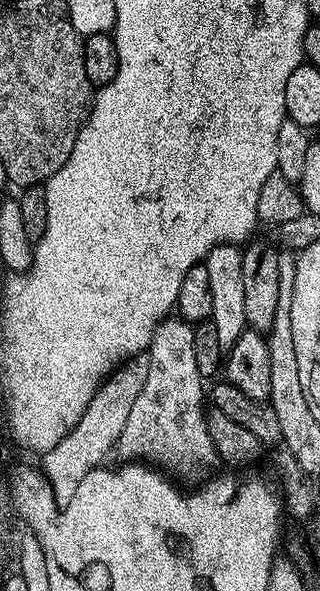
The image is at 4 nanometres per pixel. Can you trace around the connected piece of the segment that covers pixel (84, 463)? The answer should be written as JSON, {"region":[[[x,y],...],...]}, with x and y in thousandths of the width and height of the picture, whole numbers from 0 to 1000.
{"region":[[[459,597],[416,599],[397,613],[363,621],[325,646],[294,663],[294,677],[269,684],[269,697],[256,697],[256,711],[231,717],[231,724],[169,758],[134,763],[138,788],[131,800],[150,814],[150,824],[163,827],[178,858],[197,860],[219,853],[231,841],[231,831],[269,799],[303,794],[313,782],[350,760],[375,755],[381,724],[394,724],[394,709],[406,704],[406,689],[419,675],[444,663],[444,650],[456,650],[456,629],[469,629],[469,609]]]}

